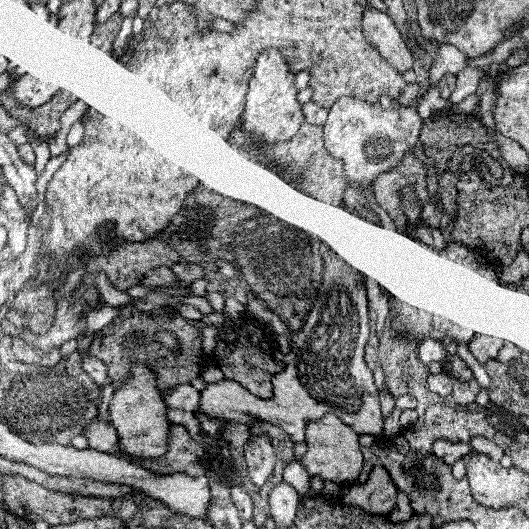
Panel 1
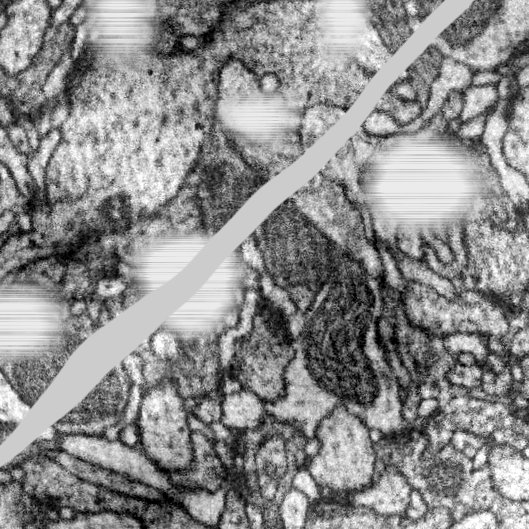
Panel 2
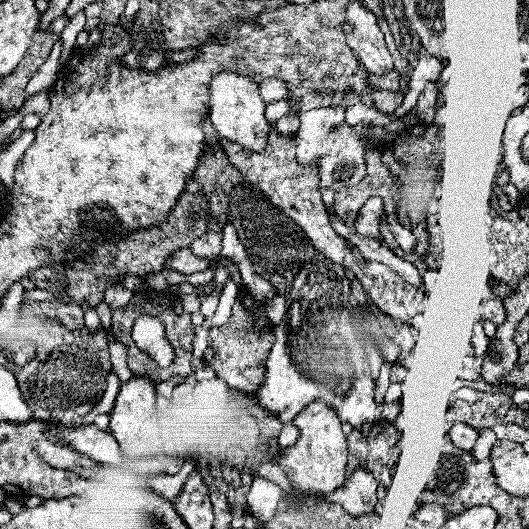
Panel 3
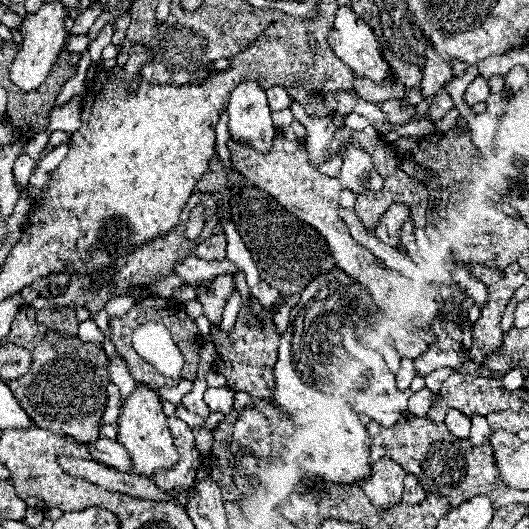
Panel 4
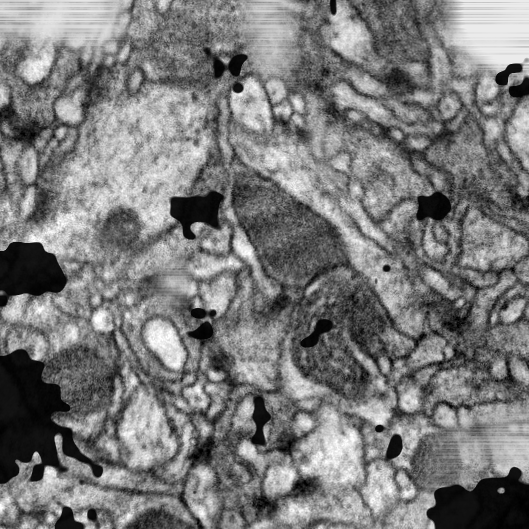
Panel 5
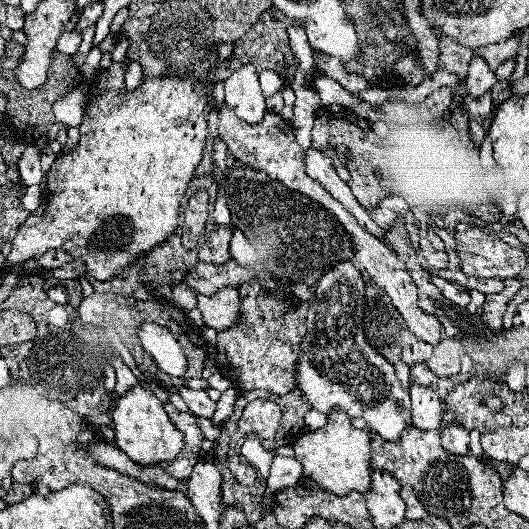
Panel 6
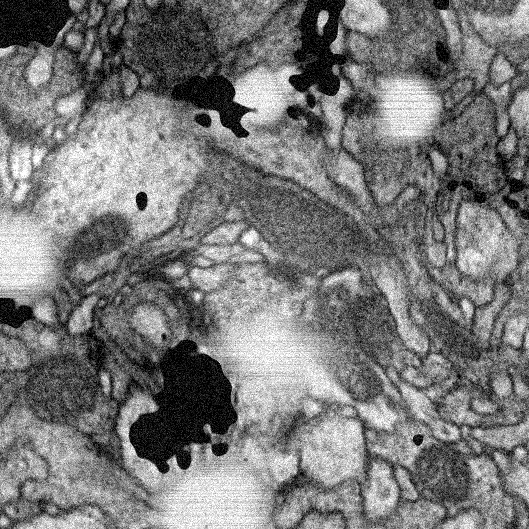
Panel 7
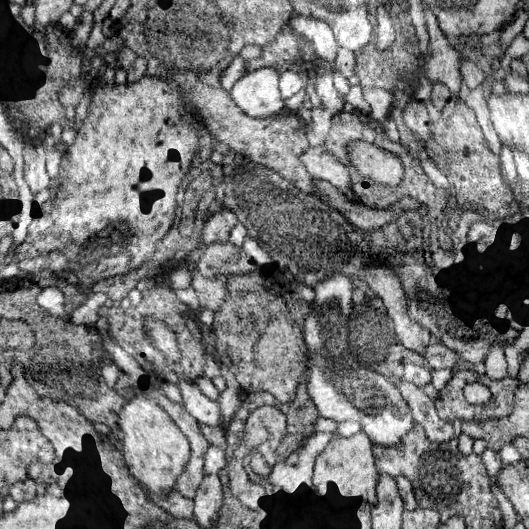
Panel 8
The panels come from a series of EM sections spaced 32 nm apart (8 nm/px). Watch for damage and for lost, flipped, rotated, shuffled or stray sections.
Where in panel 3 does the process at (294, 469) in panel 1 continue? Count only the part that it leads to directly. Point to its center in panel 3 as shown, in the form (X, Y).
(270, 470)

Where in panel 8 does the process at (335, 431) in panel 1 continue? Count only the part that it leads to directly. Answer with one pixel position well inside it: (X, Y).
(346, 471)

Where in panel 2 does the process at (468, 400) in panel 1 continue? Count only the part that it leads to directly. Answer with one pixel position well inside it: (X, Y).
(495, 386)

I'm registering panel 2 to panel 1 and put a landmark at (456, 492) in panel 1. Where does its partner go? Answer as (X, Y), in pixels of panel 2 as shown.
(474, 484)

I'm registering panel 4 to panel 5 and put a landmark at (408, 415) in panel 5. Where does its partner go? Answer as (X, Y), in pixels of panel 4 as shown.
(418, 419)

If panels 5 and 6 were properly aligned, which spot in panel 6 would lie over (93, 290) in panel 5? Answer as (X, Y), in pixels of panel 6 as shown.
(85, 283)

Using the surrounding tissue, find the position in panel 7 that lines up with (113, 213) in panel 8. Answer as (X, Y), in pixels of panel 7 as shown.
(103, 211)

